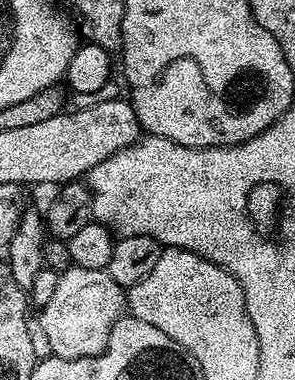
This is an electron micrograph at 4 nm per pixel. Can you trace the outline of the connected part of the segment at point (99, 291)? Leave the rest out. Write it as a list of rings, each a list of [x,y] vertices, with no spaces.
[[[71,265],[58,276],[56,293],[40,309],[42,335],[50,346],[49,354],[56,359],[92,357],[108,345],[112,325],[127,310],[127,292],[104,269],[84,269]]]

